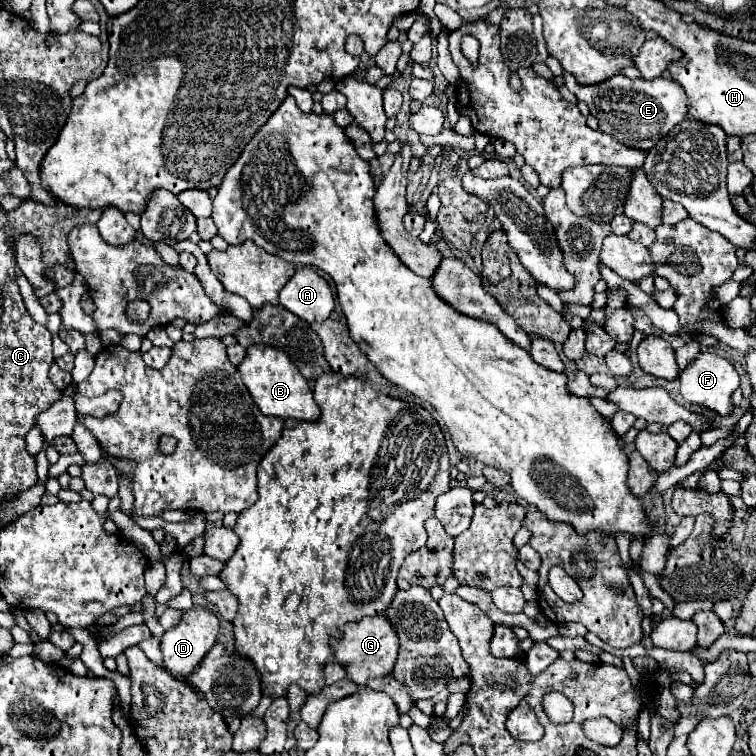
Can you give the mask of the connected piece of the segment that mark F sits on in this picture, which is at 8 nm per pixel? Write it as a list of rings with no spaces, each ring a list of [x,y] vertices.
[[[710,352],[698,354],[696,360],[680,374],[680,382],[682,382],[680,394],[686,402],[708,408],[708,410],[712,410],[712,412],[716,412],[718,416],[724,416],[724,418],[734,414],[736,406],[732,404],[732,394],[740,386],[740,376],[726,358],[722,358],[718,354],[710,354]]]

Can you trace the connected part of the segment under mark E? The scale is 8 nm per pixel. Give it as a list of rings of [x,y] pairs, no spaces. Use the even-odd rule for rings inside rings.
[[[564,72],[564,84],[590,108],[590,114],[598,118],[600,130],[614,136],[618,142],[642,152],[650,150],[664,134],[668,134],[678,122],[686,118],[686,94],[674,80],[656,78],[630,80],[626,76],[612,76],[596,86],[580,86],[572,74]]]

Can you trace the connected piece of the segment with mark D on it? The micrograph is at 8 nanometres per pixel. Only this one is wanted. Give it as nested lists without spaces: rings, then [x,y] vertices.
[[[200,606],[186,610],[182,616],[182,622],[162,636],[160,650],[162,650],[164,668],[170,670],[172,674],[188,678],[188,674],[192,674],[192,670],[196,670],[196,666],[200,666],[200,662],[204,660],[204,654],[208,654],[208,650],[212,650],[216,640],[218,640],[218,618],[214,616],[214,612],[200,608]]]

